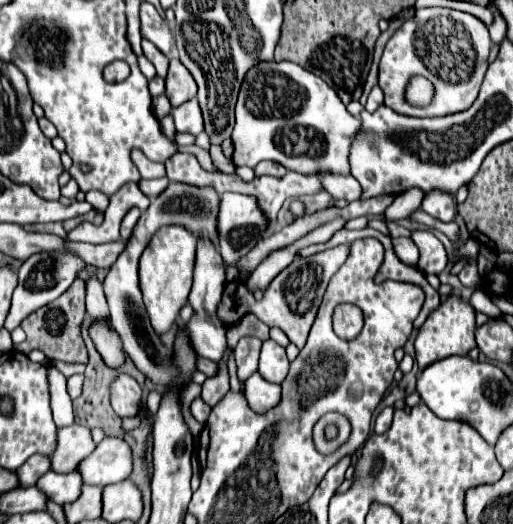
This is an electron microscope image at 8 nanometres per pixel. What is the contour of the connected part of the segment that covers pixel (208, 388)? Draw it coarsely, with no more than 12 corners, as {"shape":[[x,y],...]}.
{"shape":[[226,361],[216,377],[208,377],[202,385],[202,399],[210,407],[228,393]]}

